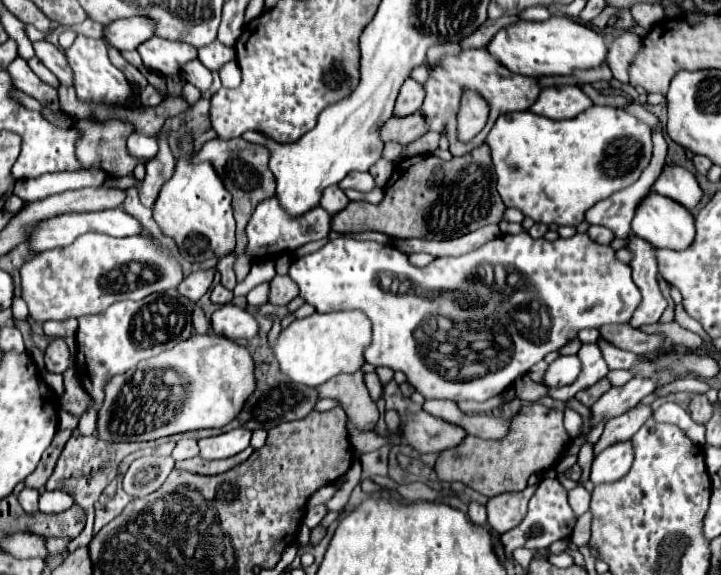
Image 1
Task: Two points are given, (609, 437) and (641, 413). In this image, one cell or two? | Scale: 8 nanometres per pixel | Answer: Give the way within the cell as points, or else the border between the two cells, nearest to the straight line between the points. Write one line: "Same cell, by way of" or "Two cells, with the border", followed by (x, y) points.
Same cell, by way of (619, 432)

